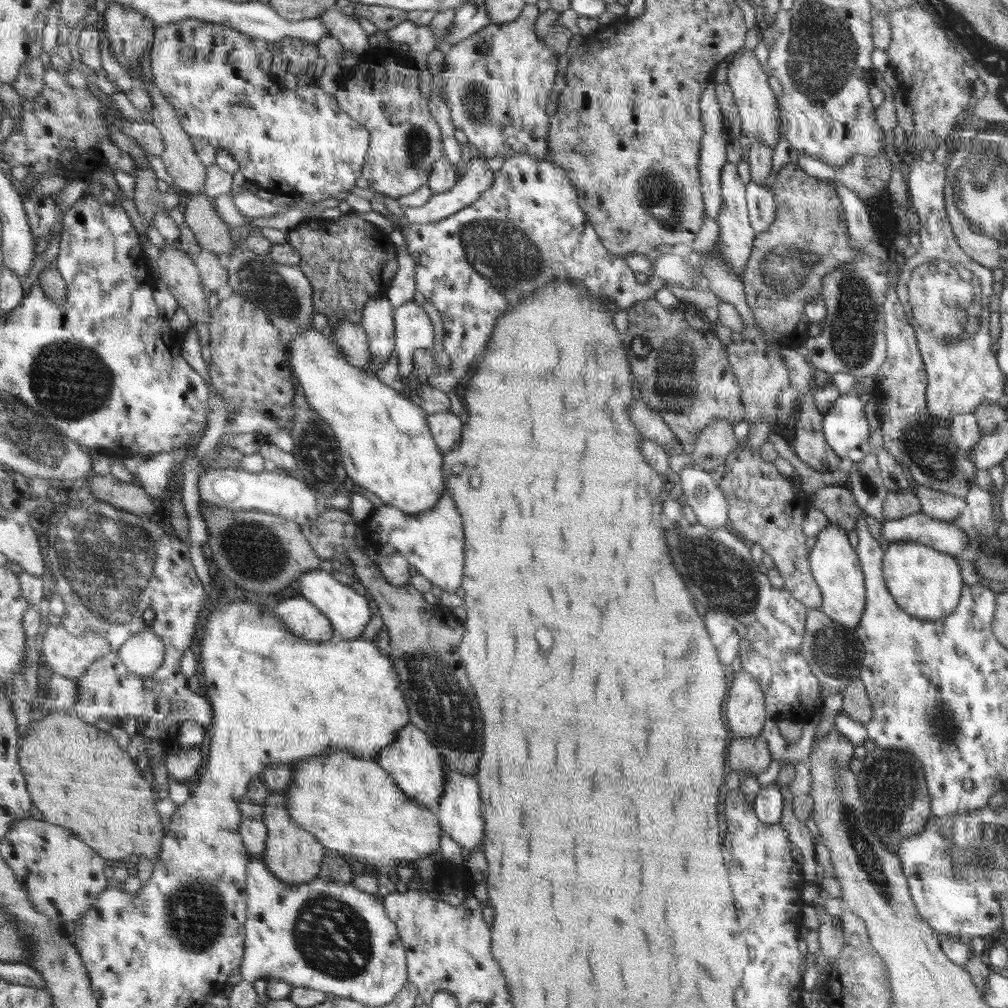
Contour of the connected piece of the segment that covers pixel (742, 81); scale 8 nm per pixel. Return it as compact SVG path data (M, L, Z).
M745 50L739 54L734 54L730 58L727 71L727 85L733 91L733 96L737 104L740 126L743 134L749 139L762 142L770 146L772 151L782 138L780 138L780 118L781 110L778 110L778 100L774 92L768 85L767 71L762 69L760 62L756 62L756 54L751 50Z

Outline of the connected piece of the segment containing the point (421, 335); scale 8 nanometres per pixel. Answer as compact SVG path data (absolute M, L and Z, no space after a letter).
M412 300L393 309L393 322L399 376L406 381L412 372L412 354L420 348L432 347L432 321L424 307Z

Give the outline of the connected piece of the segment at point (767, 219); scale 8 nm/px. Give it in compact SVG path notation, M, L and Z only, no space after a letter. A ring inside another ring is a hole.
M750 180L746 184L746 198L748 199L749 221L758 235L770 228L776 218L776 201L770 187L760 186Z

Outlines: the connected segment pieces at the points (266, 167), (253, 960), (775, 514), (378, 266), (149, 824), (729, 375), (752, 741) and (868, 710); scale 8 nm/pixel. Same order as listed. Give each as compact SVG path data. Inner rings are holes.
M183 19L179 22L158 27L156 40L153 43L151 62L154 82L157 88L160 88L162 95L176 108L184 130L193 138L202 138L210 142L218 151L228 150L234 156L236 162L238 162L240 172L244 174L246 180L253 182L258 187L274 194L282 194L282 196L295 196L306 192L327 192L334 195L338 194L338 192L351 190L354 182L356 182L356 178L360 176L360 172L362 172L365 166L365 158L369 152L368 131L366 127L350 118L349 114L340 109L335 96L323 92L318 87L318 79L316 77L307 86L286 90L286 100L280 100L280 98L284 98L280 88L266 88L266 86L272 86L272 80L270 80L270 76L266 78L266 74L260 70L260 52L256 50L254 40L252 40L250 35L245 35L242 31L238 31L230 26L204 21L203 19Z
M262 854L246 865L246 894L248 894L248 900L245 923L245 956L240 970L243 980L254 984L258 980L278 979L294 987L310 987L372 1007L388 1005L405 988L405 983L408 981L408 960L404 960L404 944L401 943L401 936L398 936L398 932L396 932L397 925L390 920L388 912L385 911L383 900L378 900L374 894L358 890L356 886L346 884L346 882L326 881L318 876L306 883L284 883L266 866Z
M737 446L726 461L709 474L729 503L728 528L734 530L734 534L740 538L746 538L752 544L760 544L784 579L782 588L790 591L807 608L822 608L824 598L813 577L810 550L806 548L806 536L802 532L808 498L798 492L793 479L783 475L773 460L763 459L758 449L747 446Z
M350 211L337 220L316 216L306 218L295 229L286 232L290 243L301 259L297 264L312 283L313 310L324 314L328 328L334 328L340 319L348 319L360 325L366 302L378 294L387 292L396 274L396 246L356 211Z
M56 709L42 721L32 719L28 735L22 737L21 744L21 764L29 783L30 794L33 795L35 806L44 812L46 821L72 829L111 863L127 862L134 854L158 862L164 849L164 837L168 832L156 810L156 801L159 799L157 787L146 780L136 758L120 746L105 724L93 725L78 713Z
M643 301L630 306L626 312L629 326L622 334L622 344L629 349L632 340L642 338L652 346L650 353L644 357L637 357L629 351L630 368L634 374L637 394L651 409L661 415L667 426L675 432L679 443L695 443L706 427L718 419L726 419L733 426L744 421L741 386L734 378L729 352L726 352L726 345L716 338L716 332L710 330L708 320L704 320L702 316L702 309L696 308L688 301L682 301L672 309L666 309L661 303Z
M762 735L758 737L734 737L730 742L730 770L741 774L759 774L768 768L773 760L768 742Z
M858 678L849 682L842 690L843 706L842 714L861 722L868 723L873 717L873 711L865 689L864 683Z

